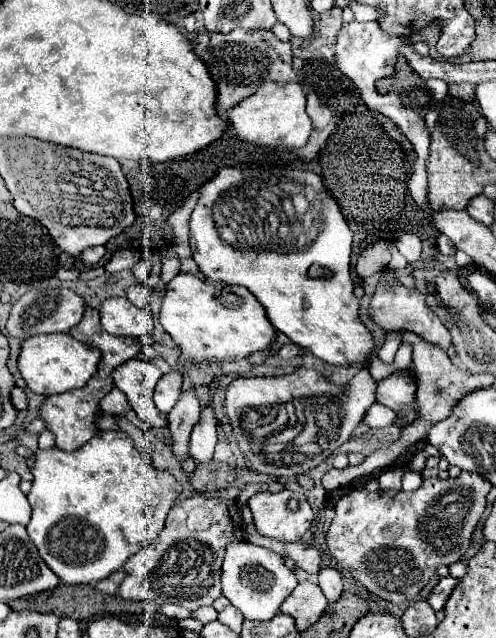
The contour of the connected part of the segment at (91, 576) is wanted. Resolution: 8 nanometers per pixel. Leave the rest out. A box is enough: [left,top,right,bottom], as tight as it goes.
[26,431,182,585]

